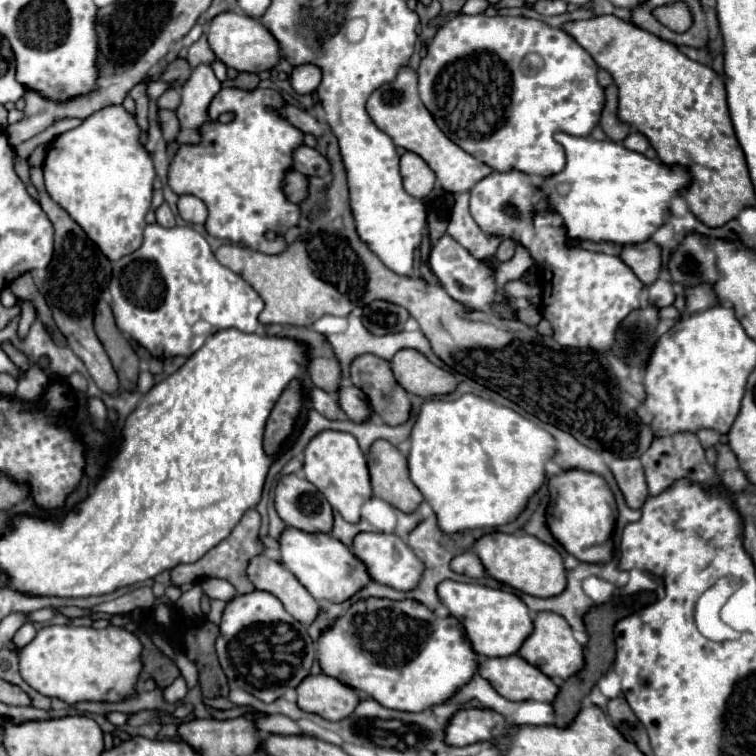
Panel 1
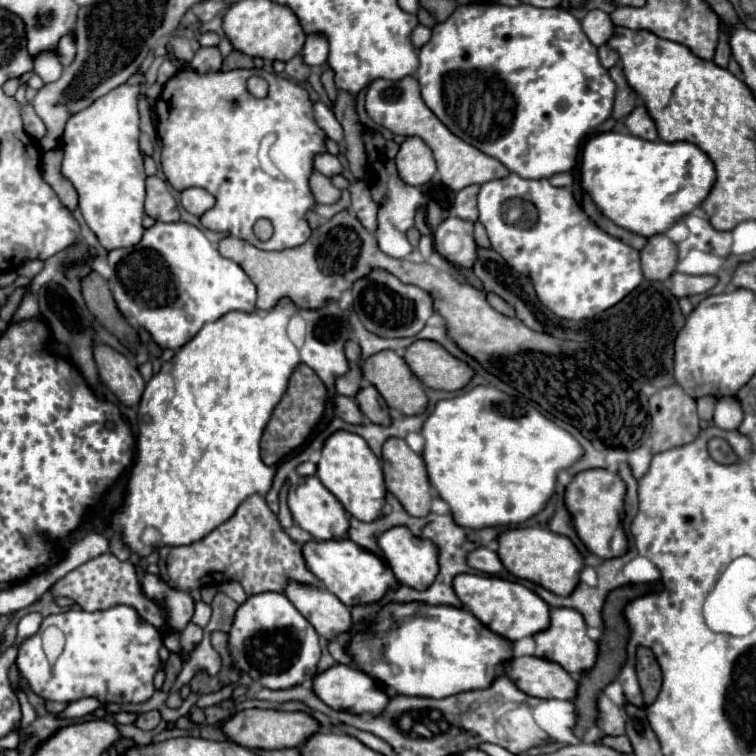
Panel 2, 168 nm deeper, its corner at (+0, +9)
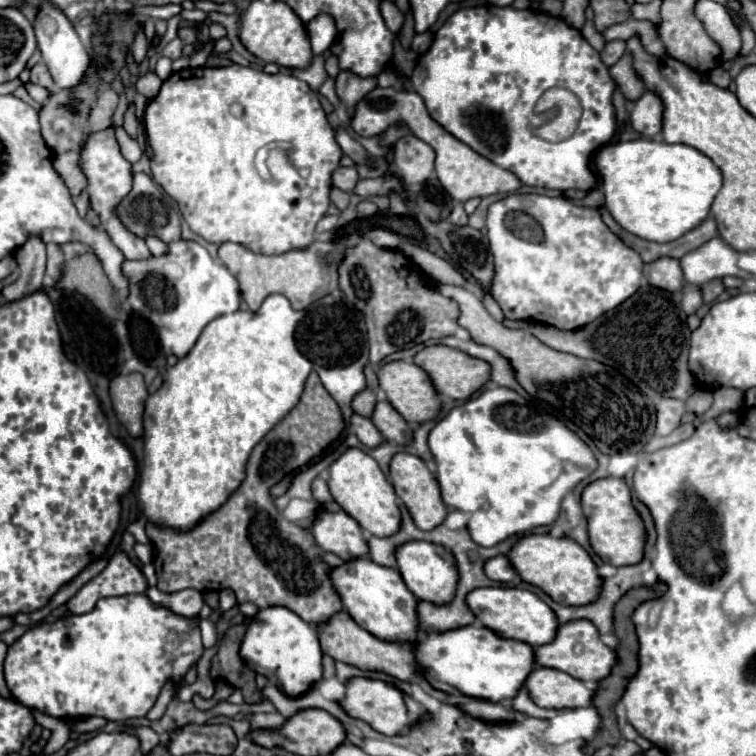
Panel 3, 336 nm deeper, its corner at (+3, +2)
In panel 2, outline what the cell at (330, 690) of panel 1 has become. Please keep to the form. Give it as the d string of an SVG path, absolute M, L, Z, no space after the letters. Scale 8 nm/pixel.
M335 664L335 666L327 668L325 672L317 674L315 680L313 680L313 692L329 708L345 710L345 712L351 712L351 714L363 714L363 712L379 714L385 708L387 700L389 700L389 696L385 694L381 684L375 684L373 678L369 678L361 670L355 670L353 666L347 666L347 664Z

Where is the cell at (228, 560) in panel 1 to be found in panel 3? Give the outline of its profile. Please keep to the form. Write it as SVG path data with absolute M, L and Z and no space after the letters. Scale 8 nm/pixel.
M310 373L300 403L298 403L276 427L252 449L252 455L250 455L250 459L248 459L248 463L246 463L246 479L244 479L244 481L240 483L240 487L220 505L220 509L216 509L216 511L208 513L206 517L202 517L202 521L198 521L198 523L196 523L192 529L188 529L188 531L176 531L176 529L170 529L170 527L160 527L160 525L156 525L156 523L148 523L148 525L146 525L146 535L150 537L150 541L152 541L154 547L156 547L156 557L154 557L154 567L156 567L156 577L158 577L158 585L156 585L156 587L158 587L162 593L176 593L176 591L182 591L182 589L188 589L188 587L198 589L198 591L222 591L222 589L232 589L232 591L236 593L236 597L238 597L238 603L252 601L252 603L256 603L260 609L266 609L266 607L272 607L272 605L282 605L282 607L294 611L296 615L300 615L304 621L308 621L308 623L312 623L312 625L322 625L322 623L326 623L334 613L344 611L342 599L338 597L338 593L336 593L336 589L334 589L334 585L332 585L332 581L330 581L328 565L322 561L322 553L324 553L324 551L316 545L316 541L314 541L310 529L302 529L300 525L296 525L296 523L288 521L286 517L282 517L282 513L280 513L280 511L276 509L276 505L274 505L274 497L270 495L270 489L272 489L278 481L282 481L286 475L294 473L294 471L300 469L302 465L306 465L306 463L310 463L312 459L316 459L326 447L330 447L330 445L342 435L342 431L344 431L346 425L344 425L344 417L342 417L342 413L340 413L336 401L334 401L334 399L328 395L328 391L322 387L318 375L316 375L316 373Z

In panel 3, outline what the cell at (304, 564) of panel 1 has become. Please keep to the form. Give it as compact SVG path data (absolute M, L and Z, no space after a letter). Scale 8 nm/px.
M354 559L332 569L330 577L346 611L358 625L362 625L362 629L374 633L374 637L382 641L412 645L418 641L418 617L414 617L414 605L418 605L418 599L410 593L396 569L376 565L370 559Z

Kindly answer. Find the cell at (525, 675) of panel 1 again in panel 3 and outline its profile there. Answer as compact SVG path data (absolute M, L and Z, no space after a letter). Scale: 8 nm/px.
M536 667L526 679L526 687L534 703L544 709L590 707L594 699L594 691L580 679L548 667Z

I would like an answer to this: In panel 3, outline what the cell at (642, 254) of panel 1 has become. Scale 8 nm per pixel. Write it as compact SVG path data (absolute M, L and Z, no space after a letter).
M662 257L654 263L644 265L644 277L650 285L654 285L658 289L672 291L672 293L682 291L682 285L684 285L680 261L670 259L670 257Z

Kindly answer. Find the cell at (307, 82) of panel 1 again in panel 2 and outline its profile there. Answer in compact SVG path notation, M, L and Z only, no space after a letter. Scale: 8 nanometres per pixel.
M309 34L307 42L305 42L303 50L301 50L303 62L307 66L311 66L311 68L321 68L327 62L327 54L329 54L329 44L327 44L325 36Z

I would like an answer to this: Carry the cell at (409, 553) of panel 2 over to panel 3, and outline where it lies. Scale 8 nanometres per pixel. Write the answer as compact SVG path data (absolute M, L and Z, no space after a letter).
M410 541L398 547L396 559L402 579L420 601L434 601L434 605L442 605L442 601L450 601L450 597L454 597L458 585L458 569L454 559L442 546L428 541Z

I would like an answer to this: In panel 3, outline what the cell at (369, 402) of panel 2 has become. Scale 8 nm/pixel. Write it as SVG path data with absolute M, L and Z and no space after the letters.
M380 401L376 405L372 421L388 441L394 441L398 445L412 443L412 427L402 419L402 415L388 401Z

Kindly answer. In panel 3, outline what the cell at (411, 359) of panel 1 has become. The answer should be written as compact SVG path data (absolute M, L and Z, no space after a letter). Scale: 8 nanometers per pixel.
M432 345L432 347L424 347L416 357L414 363L420 365L432 379L434 387L438 393L450 397L450 399L468 399L470 395L474 395L480 387L484 387L484 383L490 379L490 363L470 357L468 353L462 353L458 349L450 349L446 345Z

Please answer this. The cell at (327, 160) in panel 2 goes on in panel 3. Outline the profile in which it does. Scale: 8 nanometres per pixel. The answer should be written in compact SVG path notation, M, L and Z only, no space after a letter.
M338 167L332 175L332 183L334 187L346 191L346 193L352 193L354 191L354 185L360 181L360 175L356 171L356 167Z

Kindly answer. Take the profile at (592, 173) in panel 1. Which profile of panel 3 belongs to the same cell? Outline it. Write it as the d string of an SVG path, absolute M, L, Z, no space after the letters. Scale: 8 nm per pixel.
M646 137L604 145L596 155L596 171L600 175L602 189L606 195L606 209L612 213L612 217L626 231L656 243L670 243L698 227L708 217L710 205L722 187L720 169L710 161L710 157L706 157L698 149L682 143L658 143Z

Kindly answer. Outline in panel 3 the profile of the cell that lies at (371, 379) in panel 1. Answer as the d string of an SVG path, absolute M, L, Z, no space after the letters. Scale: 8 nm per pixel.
M392 361L380 367L378 373L380 379L380 387L386 391L388 401L392 403L392 407L408 421L408 423L424 423L430 419L436 419L440 409L442 409L442 401L440 395L436 393L428 373L418 367L416 363L406 363L406 361Z

